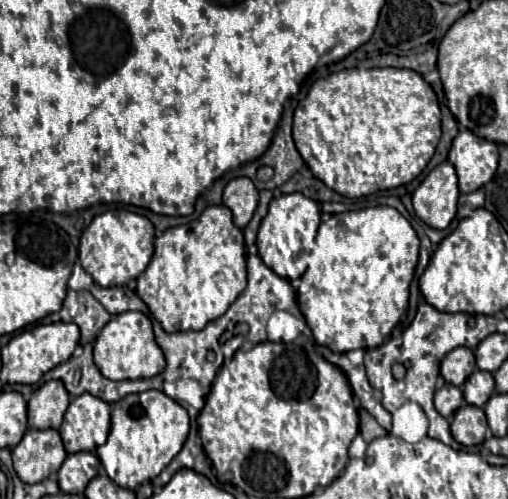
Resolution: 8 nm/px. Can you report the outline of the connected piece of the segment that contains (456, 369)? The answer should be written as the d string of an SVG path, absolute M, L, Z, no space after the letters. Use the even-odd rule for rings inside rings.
M456 348L440 364L442 378L452 386L462 386L466 378L474 372L474 352L470 348Z

